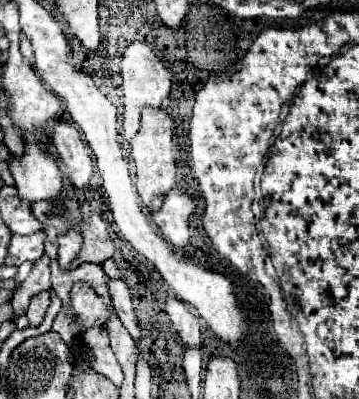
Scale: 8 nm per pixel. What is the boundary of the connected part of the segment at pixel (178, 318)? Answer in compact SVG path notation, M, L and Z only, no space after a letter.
M166 300L166 312L168 312L183 346L196 349L196 344L202 342L199 318L188 312L182 306L182 302L178 302L178 300Z

